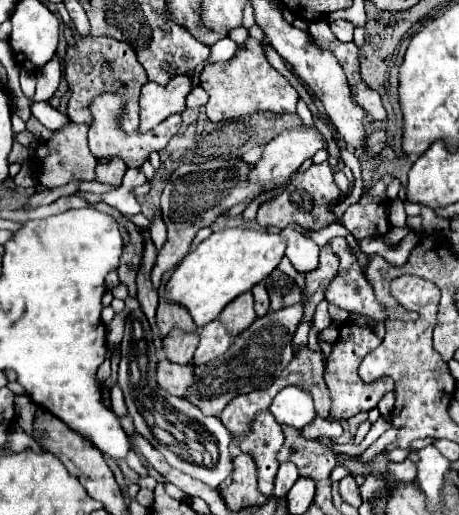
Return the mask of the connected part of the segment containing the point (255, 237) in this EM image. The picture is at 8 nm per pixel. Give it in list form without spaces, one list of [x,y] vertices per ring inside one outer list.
[[[224,228],[212,232],[176,266],[166,284],[164,296],[168,302],[184,306],[198,328],[202,328],[218,318],[228,302],[262,282],[278,266],[284,250],[286,240],[280,234],[256,232],[250,228]]]

